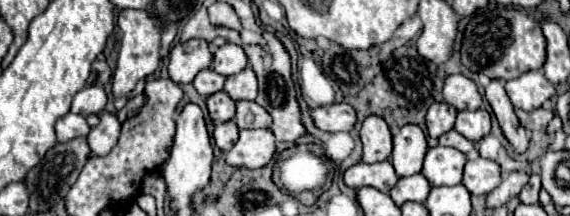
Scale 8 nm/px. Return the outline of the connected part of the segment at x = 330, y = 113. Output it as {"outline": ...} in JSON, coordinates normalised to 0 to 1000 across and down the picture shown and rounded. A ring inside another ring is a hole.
{"outline":[[[584,477],[574,495],[556,495],[546,514],[549,569],[563,606],[616,606],[623,579],[623,514],[612,477]]]}

